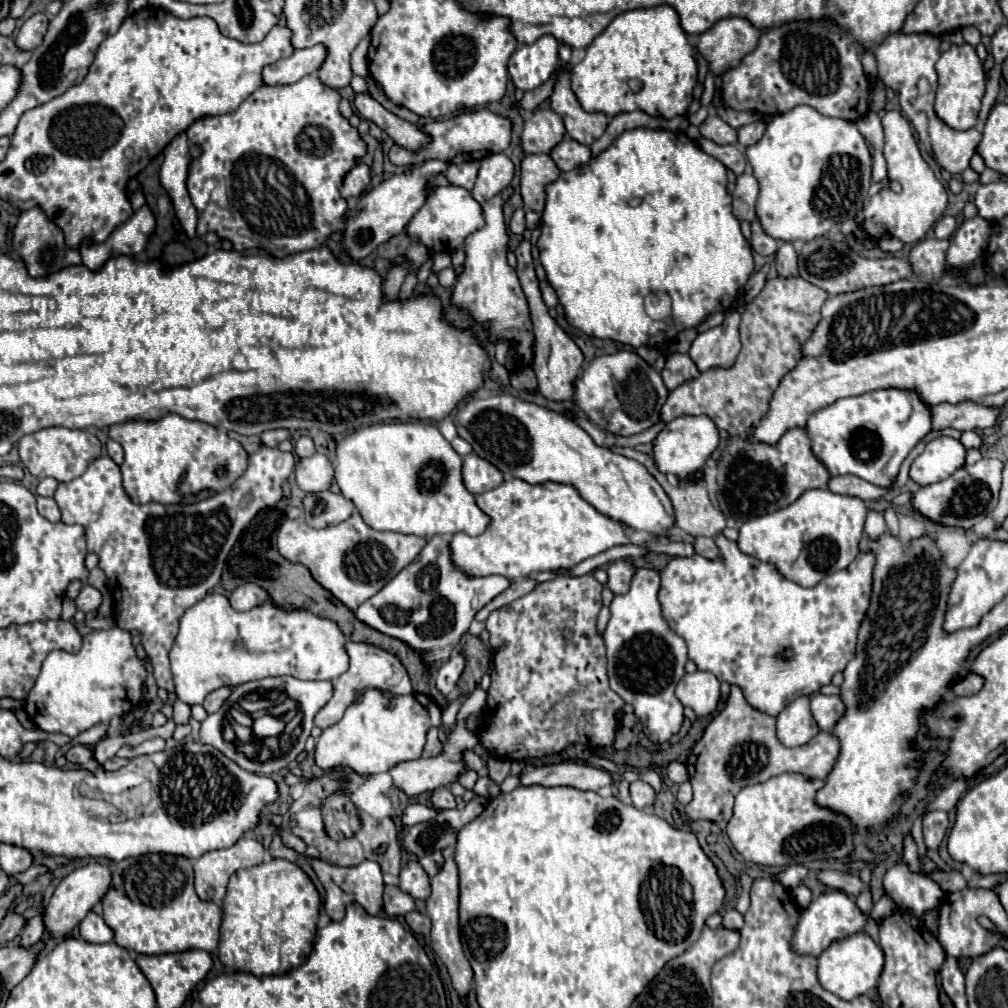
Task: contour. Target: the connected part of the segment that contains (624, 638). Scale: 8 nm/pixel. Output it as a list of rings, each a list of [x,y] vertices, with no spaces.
[[[637,568],[629,592],[615,596],[611,602],[611,620],[603,634],[607,646],[607,672],[611,688],[635,708],[635,714],[649,730],[655,742],[667,742],[679,732],[683,722],[683,706],[675,698],[675,686],[685,674],[687,644],[675,634],[657,600],[659,572],[653,568]]]

